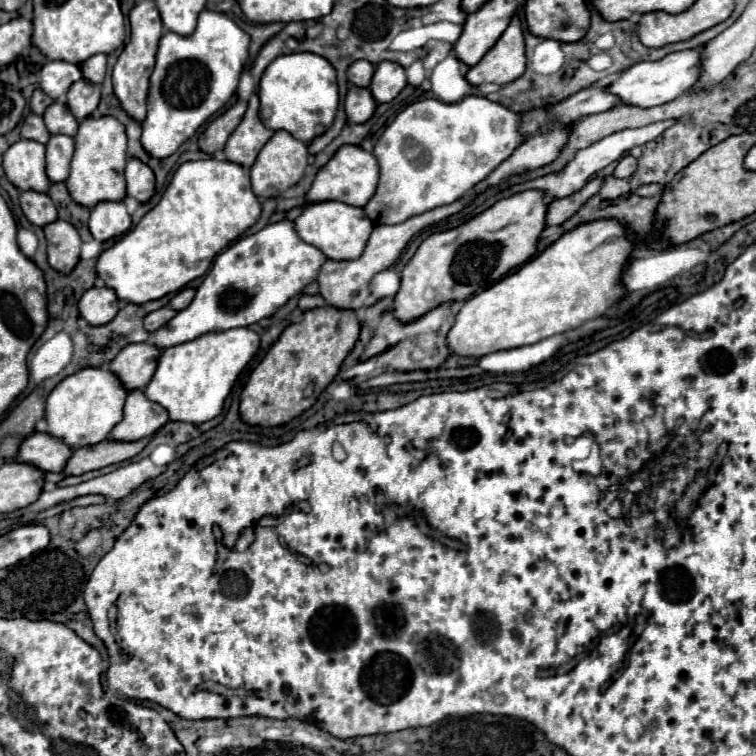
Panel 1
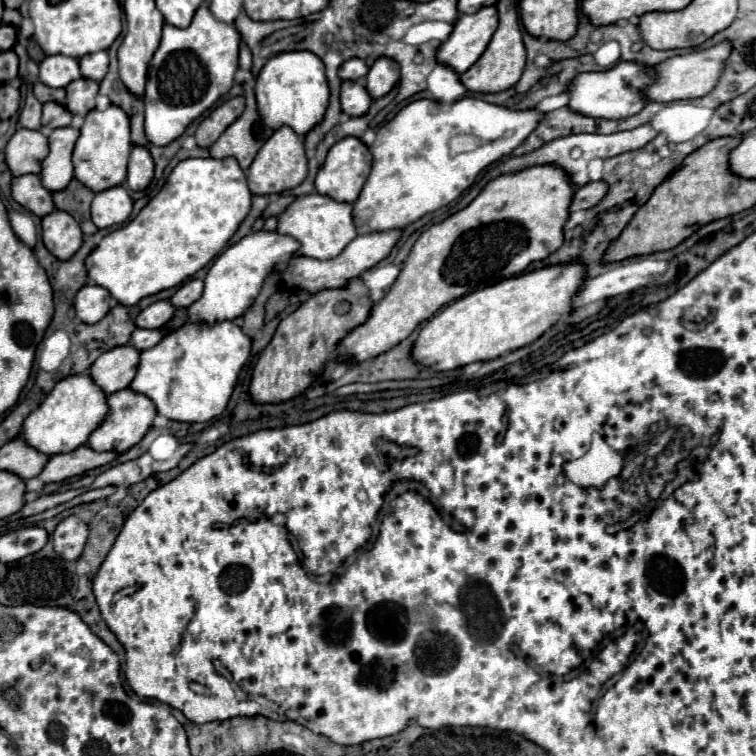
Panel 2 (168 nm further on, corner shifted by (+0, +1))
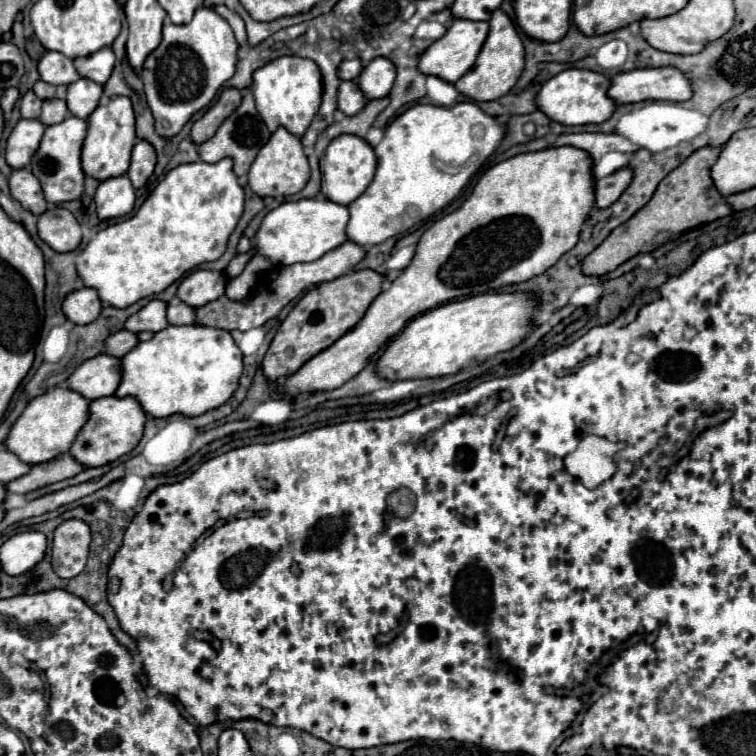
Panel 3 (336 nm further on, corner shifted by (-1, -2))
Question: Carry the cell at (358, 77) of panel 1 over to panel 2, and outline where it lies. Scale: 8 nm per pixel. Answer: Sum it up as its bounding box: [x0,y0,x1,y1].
[338,58,368,80]

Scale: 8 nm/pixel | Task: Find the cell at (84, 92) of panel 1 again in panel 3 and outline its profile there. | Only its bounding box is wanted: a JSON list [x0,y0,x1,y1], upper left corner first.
[67,79,103,119]

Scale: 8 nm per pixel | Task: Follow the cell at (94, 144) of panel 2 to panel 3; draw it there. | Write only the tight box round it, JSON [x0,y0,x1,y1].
[81,97,137,181]

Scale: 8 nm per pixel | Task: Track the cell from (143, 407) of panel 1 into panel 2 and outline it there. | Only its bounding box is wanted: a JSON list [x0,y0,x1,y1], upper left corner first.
[88,388,156,452]

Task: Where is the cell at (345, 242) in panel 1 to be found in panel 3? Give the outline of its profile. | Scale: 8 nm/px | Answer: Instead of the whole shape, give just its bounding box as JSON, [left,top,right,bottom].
[255,197,349,265]

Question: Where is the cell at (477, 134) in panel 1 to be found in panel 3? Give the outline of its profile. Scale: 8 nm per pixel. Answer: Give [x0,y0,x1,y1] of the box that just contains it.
[347,101,507,247]

